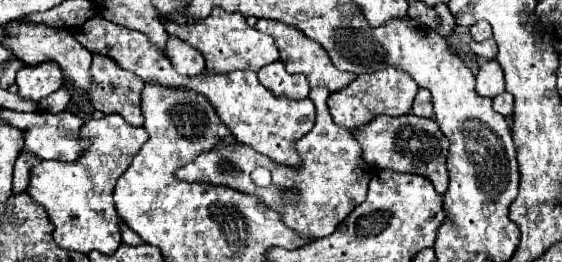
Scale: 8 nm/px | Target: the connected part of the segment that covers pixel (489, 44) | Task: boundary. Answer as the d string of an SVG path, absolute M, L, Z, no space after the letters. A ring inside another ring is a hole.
M489 38L489 40L485 40L485 42L475 42L475 40L471 40L471 42L469 42L469 48L471 48L471 52L473 52L475 56L487 58L487 60L493 60L495 54L497 54L497 44L495 44L493 38Z

